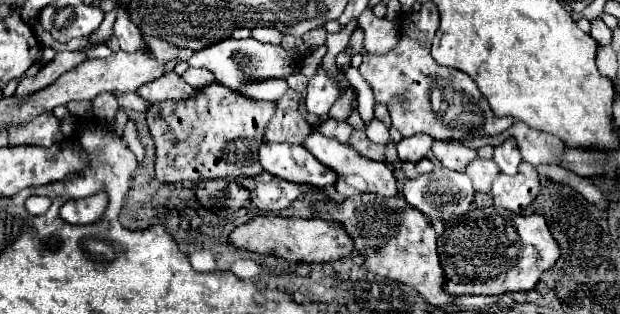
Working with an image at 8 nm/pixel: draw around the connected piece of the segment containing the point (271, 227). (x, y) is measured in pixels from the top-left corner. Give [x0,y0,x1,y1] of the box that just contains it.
[228,216,352,262]

